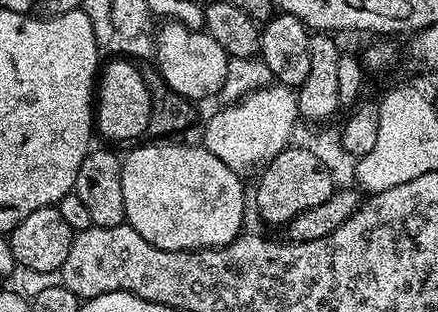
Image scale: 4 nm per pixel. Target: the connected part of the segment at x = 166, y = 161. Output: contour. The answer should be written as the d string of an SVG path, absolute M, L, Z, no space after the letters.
M154 143L158 145L142 145L139 149L134 149L130 154L125 154L122 163L122 182L124 183L124 211L126 212L125 224L132 226L136 231L140 231L140 235L144 235L144 239L148 239L148 243L152 243L161 249L168 251L180 251L181 249L215 249L221 245L232 243L243 232L242 216L246 213L246 205L248 209L248 197L242 194L242 185L238 182L239 174L234 172L224 164L216 155L209 150L197 145L166 145L170 143Z

